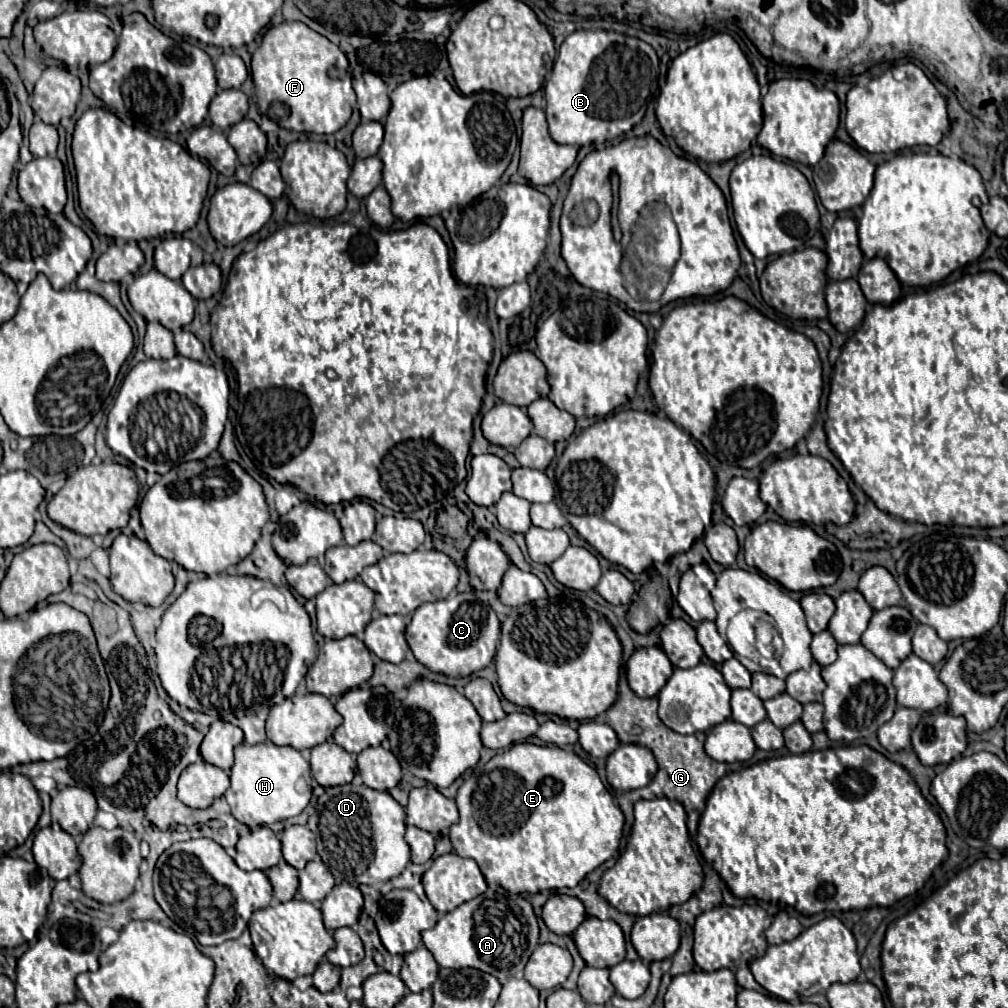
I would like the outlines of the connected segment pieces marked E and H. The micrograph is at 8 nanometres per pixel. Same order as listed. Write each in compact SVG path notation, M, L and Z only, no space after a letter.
M529 742L515 744L509 750L505 750L503 754L493 756L483 768L475 768L471 772L471 776L467 776L465 782L461 784L461 788L457 790L455 802L457 802L459 816L461 816L459 822L451 826L451 844L453 844L455 854L461 858L473 858L477 862L477 866L483 870L483 876L488 886L503 886L507 892L513 892L513 894L525 894L525 892L535 894L541 890L575 888L591 870L595 870L597 866L601 866L603 862L607 862L609 858L615 856L615 852L619 848L619 840L621 840L623 822L625 822L621 808L617 804L613 804L613 796L605 790L595 768L585 764L575 752L567 752L557 746L535 746Z
M271 740L261 744L239 744L231 768L231 786L225 792L231 814L249 828L267 826L277 820L297 816L311 798L309 762L291 746L275 746Z

